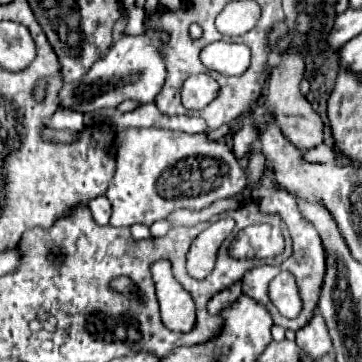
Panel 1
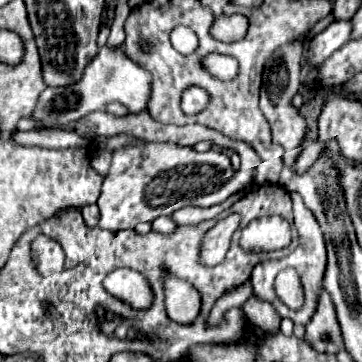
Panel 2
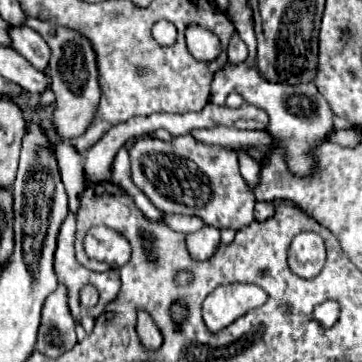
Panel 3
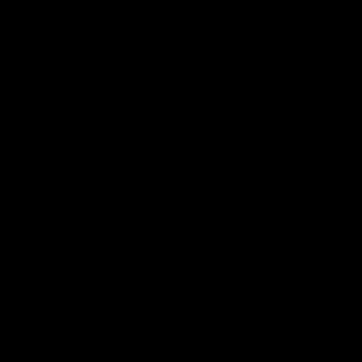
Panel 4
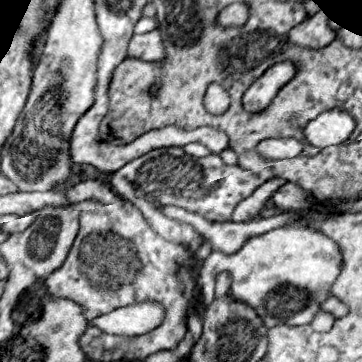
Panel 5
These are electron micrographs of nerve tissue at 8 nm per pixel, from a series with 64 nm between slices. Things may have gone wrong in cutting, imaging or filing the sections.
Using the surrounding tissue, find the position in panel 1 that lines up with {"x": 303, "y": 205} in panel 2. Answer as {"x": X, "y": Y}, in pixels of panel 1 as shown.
{"x": 296, "y": 215}

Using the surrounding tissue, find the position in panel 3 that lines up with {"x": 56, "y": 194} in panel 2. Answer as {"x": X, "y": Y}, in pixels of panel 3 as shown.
{"x": 295, "y": 189}

